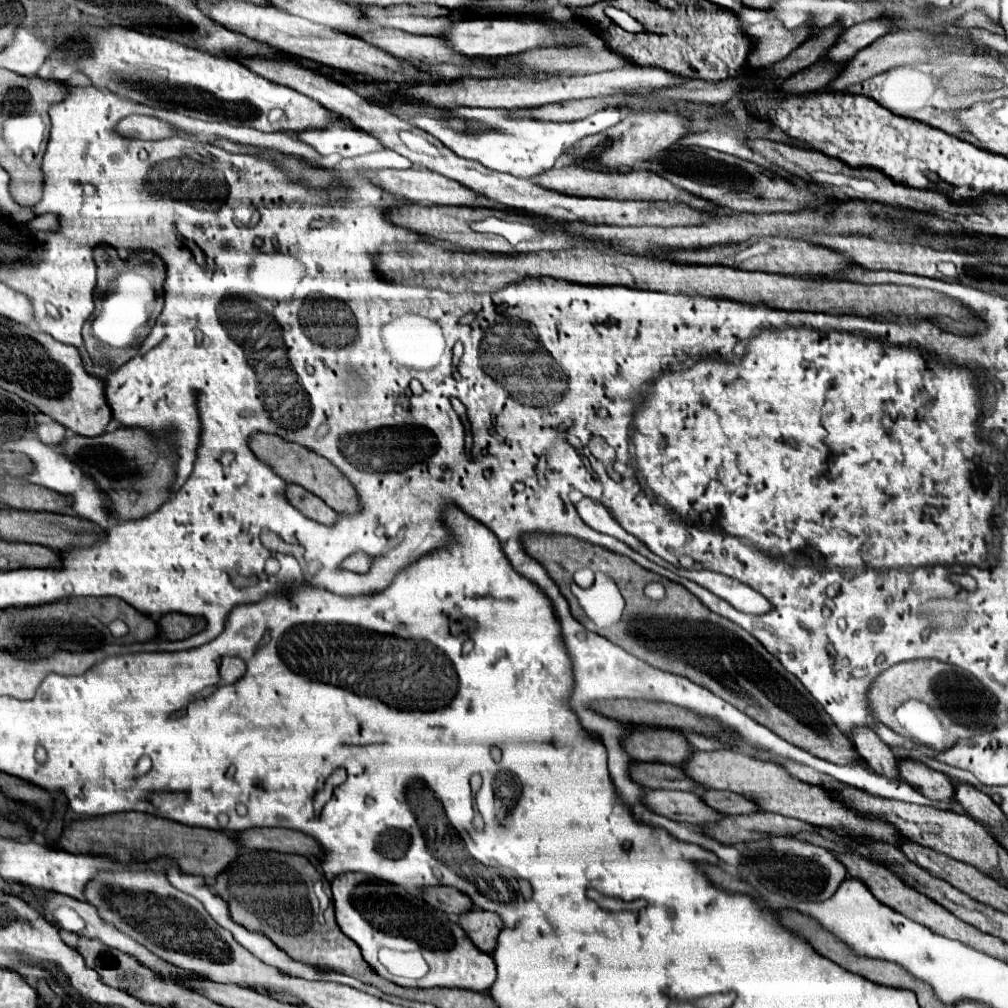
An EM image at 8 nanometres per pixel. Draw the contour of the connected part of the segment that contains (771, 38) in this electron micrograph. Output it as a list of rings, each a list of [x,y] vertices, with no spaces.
[[[766,19],[762,23],[748,25],[744,31],[750,39],[756,39],[756,51],[748,57],[748,67],[764,69],[776,61],[782,61],[792,49],[800,47],[808,39],[810,27],[804,25],[792,33],[784,29],[778,19]]]

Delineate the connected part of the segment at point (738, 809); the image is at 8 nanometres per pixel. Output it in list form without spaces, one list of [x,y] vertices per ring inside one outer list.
[[[706,789],[700,799],[712,807],[714,811],[722,813],[722,815],[738,815],[738,813],[752,813],[752,811],[758,811],[758,807],[744,799],[742,795],[738,793],[732,793],[732,791],[714,791],[714,789]]]

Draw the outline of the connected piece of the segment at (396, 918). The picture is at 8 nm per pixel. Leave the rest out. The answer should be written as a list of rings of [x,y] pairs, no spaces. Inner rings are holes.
[[[342,873],[332,881],[332,899],[336,923],[340,931],[354,939],[362,957],[384,979],[404,987],[458,987],[470,991],[490,991],[496,981],[496,963],[492,955],[472,945],[468,935],[458,923],[452,923],[446,913],[430,907],[422,897],[406,891],[400,885],[374,879],[364,873]],[[380,947],[394,949],[420,949],[430,965],[424,979],[404,979],[390,975],[378,961]]]

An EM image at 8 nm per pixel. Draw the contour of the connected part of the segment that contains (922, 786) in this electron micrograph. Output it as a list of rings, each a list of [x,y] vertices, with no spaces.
[[[910,757],[900,759],[898,761],[898,775],[910,787],[914,787],[916,791],[920,791],[922,795],[926,795],[930,799],[942,799],[942,801],[954,799],[954,787],[950,783],[950,779],[920,761],[914,761]]]

